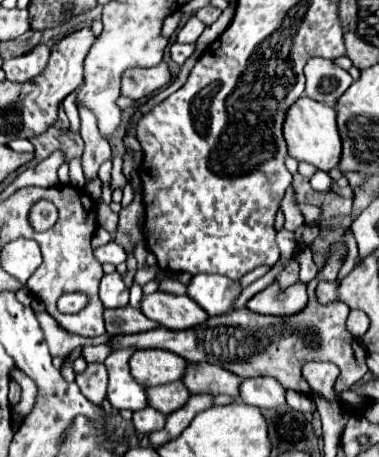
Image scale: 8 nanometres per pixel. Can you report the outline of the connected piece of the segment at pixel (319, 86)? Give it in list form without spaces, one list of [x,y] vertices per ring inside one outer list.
[[[311,58],[305,66],[305,76],[305,96],[327,106],[329,102],[335,102],[335,98],[339,98],[339,94],[343,94],[343,90],[347,90],[353,82],[347,70],[327,58]]]

